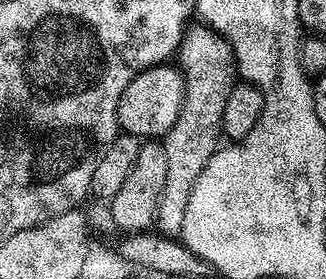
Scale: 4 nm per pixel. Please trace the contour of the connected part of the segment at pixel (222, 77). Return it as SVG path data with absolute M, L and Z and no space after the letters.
M190 25L181 38L181 45L177 47L175 62L180 69L181 79L185 81L185 91L183 104L179 108L179 116L175 124L163 136L163 145L167 152L167 181L163 183L163 192L157 201L155 219L156 233L164 234L167 238L177 238L180 235L183 228L183 216L187 212L187 200L191 200L191 188L195 188L195 180L199 180L199 172L207 168L207 160L211 160L211 156L219 149L217 137L220 139L223 134L221 128L223 108L227 108L227 96L231 96L231 88L239 81L237 64L233 61L233 47L212 26Z

